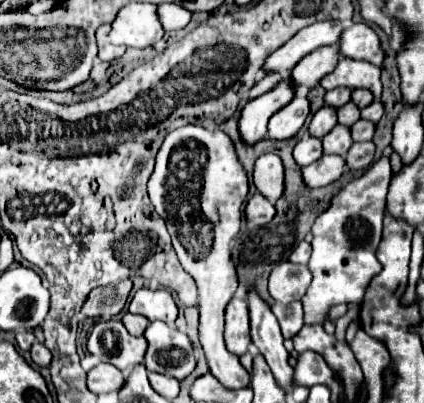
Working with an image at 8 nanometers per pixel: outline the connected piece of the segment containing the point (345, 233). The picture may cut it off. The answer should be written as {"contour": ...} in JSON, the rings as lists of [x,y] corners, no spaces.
{"contour":[[[377,160],[361,178],[351,180],[333,198],[331,206],[321,216],[317,216],[311,230],[313,254],[309,260],[313,282],[301,298],[305,324],[323,324],[331,306],[335,304],[361,304],[369,282],[381,272],[381,264],[375,254],[381,242],[391,176],[389,160]]]}

